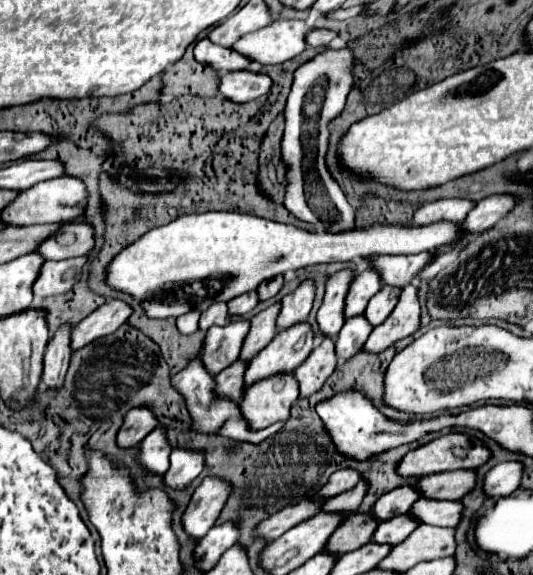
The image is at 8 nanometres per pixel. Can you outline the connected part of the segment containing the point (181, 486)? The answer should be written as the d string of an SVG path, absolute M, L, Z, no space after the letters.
M173 450L171 466L163 474L163 484L173 490L185 490L203 470L203 454L191 454L191 450Z

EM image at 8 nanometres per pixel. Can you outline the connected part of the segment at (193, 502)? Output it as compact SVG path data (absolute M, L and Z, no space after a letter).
M205 478L199 488L195 488L181 524L189 538L201 540L217 522L219 510L227 500L227 482L215 482L215 478Z

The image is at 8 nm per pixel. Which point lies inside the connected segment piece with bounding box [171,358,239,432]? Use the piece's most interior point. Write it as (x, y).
(194, 384)

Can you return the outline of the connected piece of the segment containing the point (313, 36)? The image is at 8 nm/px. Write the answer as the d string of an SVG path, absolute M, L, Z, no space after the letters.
M311 30L311 32L307 32L305 34L305 42L309 44L309 46L327 46L333 38L335 38L337 34L335 32L329 32L329 30Z

